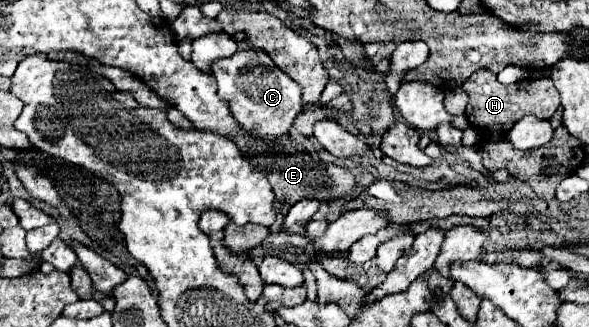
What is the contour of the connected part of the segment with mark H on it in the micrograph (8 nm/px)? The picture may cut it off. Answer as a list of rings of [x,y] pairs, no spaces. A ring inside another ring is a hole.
[[[477,71],[473,73],[461,87],[469,95],[467,103],[467,119],[471,125],[479,129],[491,129],[497,133],[507,133],[515,121],[525,115],[535,115],[539,119],[551,119],[557,107],[561,105],[559,91],[555,89],[551,79],[527,79],[513,85],[503,85],[497,81],[497,75],[491,71]]]

